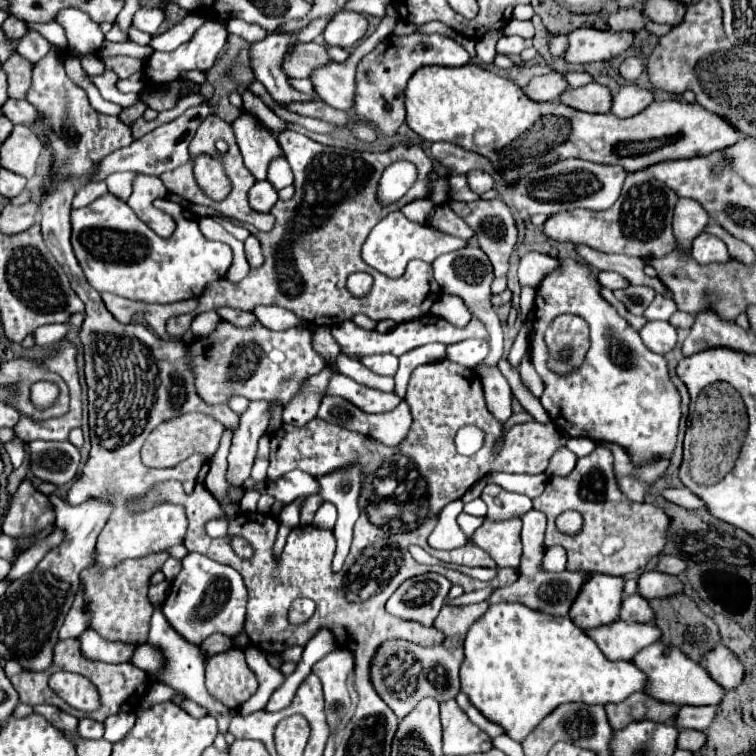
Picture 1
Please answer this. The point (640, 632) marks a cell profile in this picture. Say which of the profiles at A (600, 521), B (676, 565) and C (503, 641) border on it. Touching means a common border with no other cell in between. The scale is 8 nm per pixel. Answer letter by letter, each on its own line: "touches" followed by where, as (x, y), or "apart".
A: apart
B: apart
C: touches (602, 651)

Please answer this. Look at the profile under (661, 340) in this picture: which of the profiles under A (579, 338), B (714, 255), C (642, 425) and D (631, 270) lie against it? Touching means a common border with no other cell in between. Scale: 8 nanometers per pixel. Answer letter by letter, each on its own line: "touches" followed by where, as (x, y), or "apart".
A: apart
B: apart
C: touches (647, 345)
D: apart

